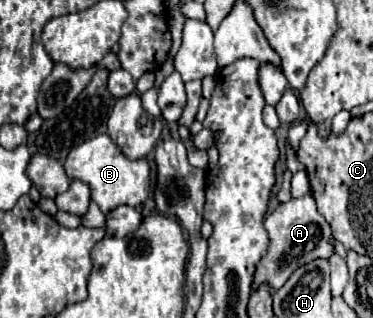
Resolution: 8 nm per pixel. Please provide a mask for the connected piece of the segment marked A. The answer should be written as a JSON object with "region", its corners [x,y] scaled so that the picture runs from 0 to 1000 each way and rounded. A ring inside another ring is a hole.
{"region":[[[826,610],[815,623],[783,623],[767,642],[751,642],[729,673],[718,673],[708,686],[708,717],[724,742],[724,767],[718,767],[718,792],[708,811],[697,811],[692,836],[686,836],[686,862],[681,862],[681,887],[676,906],[686,912],[686,899],[697,899],[697,887],[718,887],[718,899],[729,899],[729,925],[761,899],[761,887],[783,868],[783,855],[847,811],[885,811],[890,805],[890,774],[885,774],[885,711],[879,698],[869,698],[869,679],[853,673],[842,623]]]}

